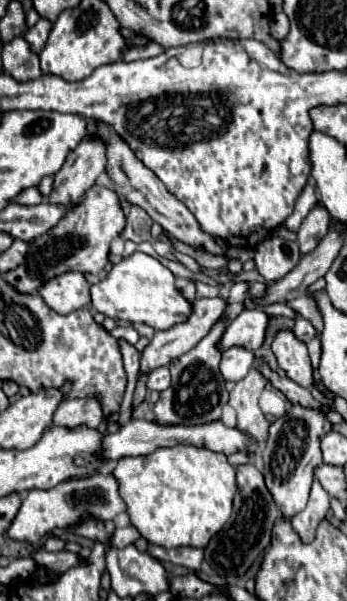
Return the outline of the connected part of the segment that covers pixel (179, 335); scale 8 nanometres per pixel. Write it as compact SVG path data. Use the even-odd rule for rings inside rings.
M222 297L196 299L194 315L190 315L186 323L178 323L178 327L172 327L166 331L156 331L156 335L150 339L146 349L140 353L140 375L148 375L158 367L168 367L178 355L184 355L186 351L190 351L200 339L204 339L212 331L212 327L218 321L224 321L224 319L226 319L226 301Z

